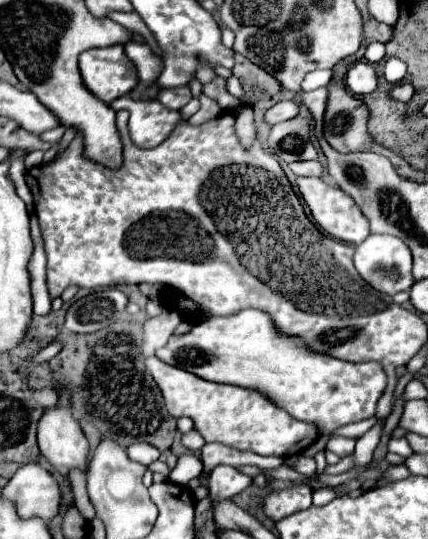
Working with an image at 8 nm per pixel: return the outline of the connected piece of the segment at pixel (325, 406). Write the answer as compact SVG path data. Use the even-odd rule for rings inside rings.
M245 309L229 317L211 317L193 325L185 335L171 335L167 345L155 351L155 357L207 381L263 391L295 419L317 423L321 437L305 453L309 457L325 449L327 435L333 429L373 417L377 399L387 385L379 363L345 363L317 355L301 347L299 339L277 335L269 315L255 309Z

